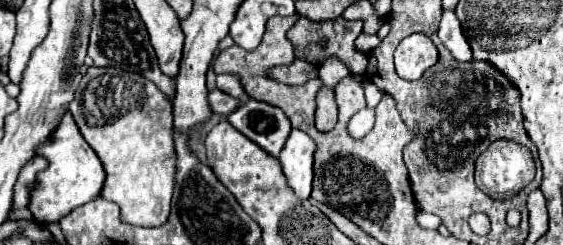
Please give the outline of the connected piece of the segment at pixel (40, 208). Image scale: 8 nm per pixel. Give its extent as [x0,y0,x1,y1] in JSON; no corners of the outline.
[29,111,105,223]

